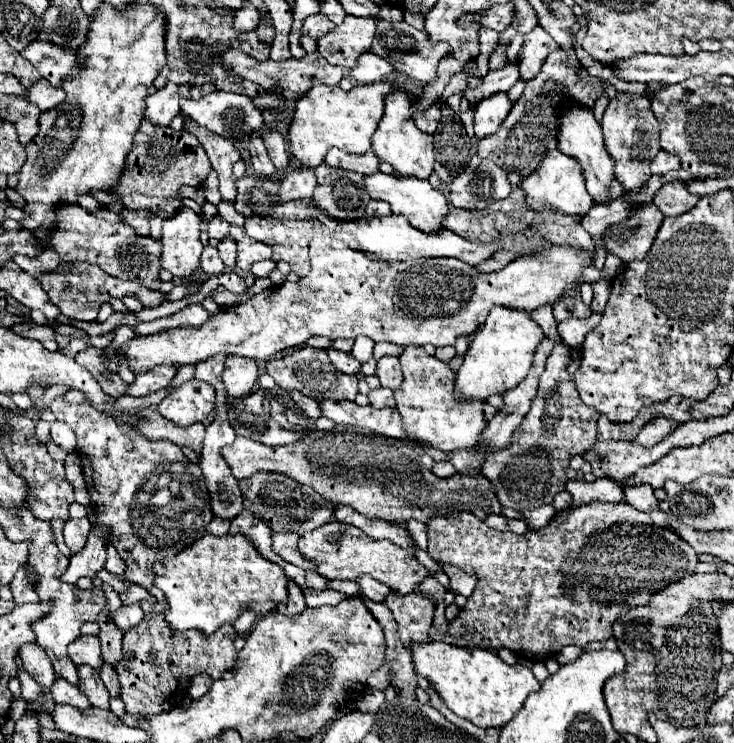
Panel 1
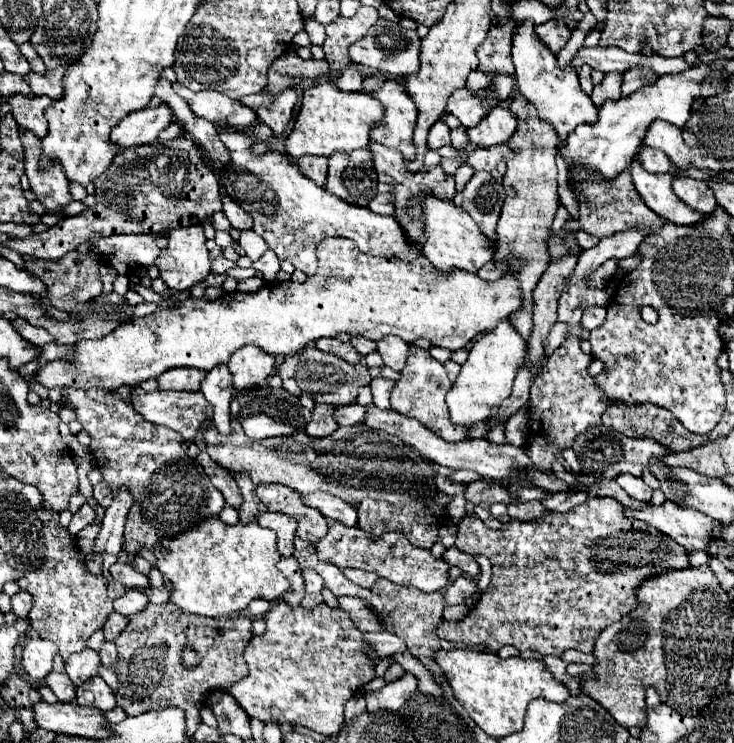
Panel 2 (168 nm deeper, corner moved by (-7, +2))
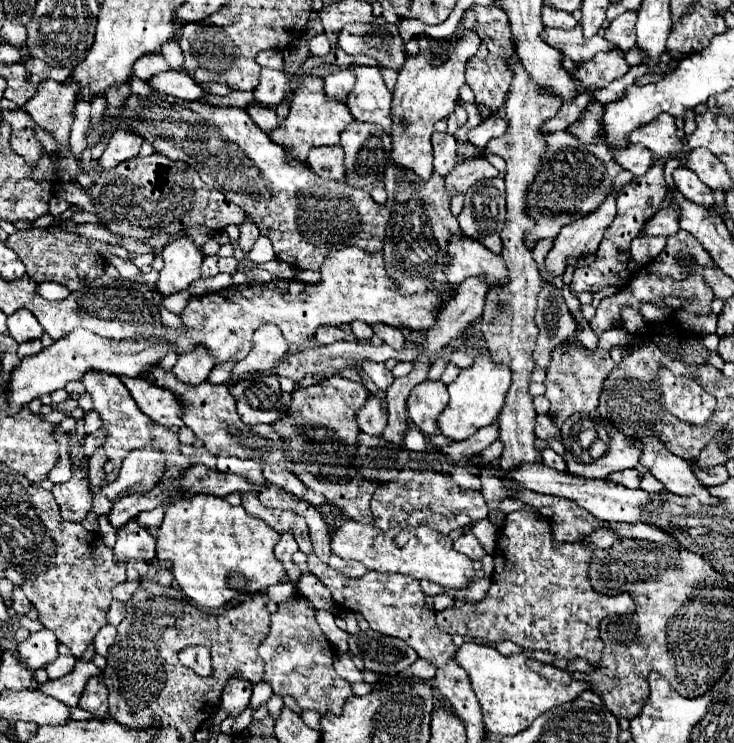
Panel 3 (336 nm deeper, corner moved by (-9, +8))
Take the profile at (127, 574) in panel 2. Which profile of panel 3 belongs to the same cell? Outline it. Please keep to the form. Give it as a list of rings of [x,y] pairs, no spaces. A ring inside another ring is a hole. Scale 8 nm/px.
[[[136,518],[116,530],[114,558],[118,562],[128,562],[130,558],[152,562],[156,558],[154,538],[152,538],[152,534],[146,528],[142,528],[136,522]]]

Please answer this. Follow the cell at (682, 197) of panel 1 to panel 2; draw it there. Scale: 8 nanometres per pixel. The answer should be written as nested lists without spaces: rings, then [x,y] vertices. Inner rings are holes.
[[[674,178],[672,186],[676,196],[692,210],[698,210],[702,214],[708,214],[714,210],[716,206],[714,194],[710,194],[710,188],[706,182],[694,180],[694,178]]]

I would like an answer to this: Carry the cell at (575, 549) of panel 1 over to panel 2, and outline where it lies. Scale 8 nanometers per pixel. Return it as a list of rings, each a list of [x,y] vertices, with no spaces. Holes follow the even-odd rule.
[[[588,498],[570,512],[552,512],[534,522],[510,520],[502,530],[490,530],[476,514],[464,514],[458,524],[456,548],[466,554],[486,556],[492,562],[492,580],[464,620],[442,620],[436,632],[456,646],[484,646],[490,652],[498,652],[506,644],[520,652],[534,650],[542,656],[562,656],[568,648],[592,652],[598,634],[638,606],[638,584],[654,574],[664,574],[664,570],[684,570],[690,566],[690,556],[684,546],[666,538],[660,530],[646,526],[646,522],[626,518],[624,506],[614,498]]]

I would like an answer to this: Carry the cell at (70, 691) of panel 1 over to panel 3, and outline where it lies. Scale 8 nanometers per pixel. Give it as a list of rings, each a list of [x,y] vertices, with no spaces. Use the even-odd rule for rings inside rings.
[[[64,644],[58,646],[58,658],[50,664],[46,664],[46,672],[48,672],[48,678],[50,680],[58,680],[62,676],[66,676],[68,672],[72,672],[76,664],[76,658],[72,656],[72,652],[68,652],[68,648]]]

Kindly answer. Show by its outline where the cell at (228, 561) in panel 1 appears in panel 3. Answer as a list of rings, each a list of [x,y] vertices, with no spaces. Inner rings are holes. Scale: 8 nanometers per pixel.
[[[196,494],[192,500],[176,500],[176,504],[168,504],[164,512],[164,520],[160,526],[150,526],[150,534],[156,538],[156,558],[162,562],[174,564],[174,580],[184,590],[188,598],[192,598],[200,608],[214,610],[222,608],[236,594],[258,594],[268,586],[284,580],[286,570],[282,562],[274,558],[274,546],[280,534],[264,524],[264,520],[256,520],[248,516],[242,506],[230,506],[224,498]]]

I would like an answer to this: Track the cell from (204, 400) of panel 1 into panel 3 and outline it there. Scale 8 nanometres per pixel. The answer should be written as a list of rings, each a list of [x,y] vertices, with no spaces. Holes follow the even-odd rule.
[[[122,376],[120,380],[128,388],[140,410],[154,422],[162,426],[184,426],[184,422],[180,420],[180,402],[172,392],[154,386],[142,378],[128,380],[128,376]]]

